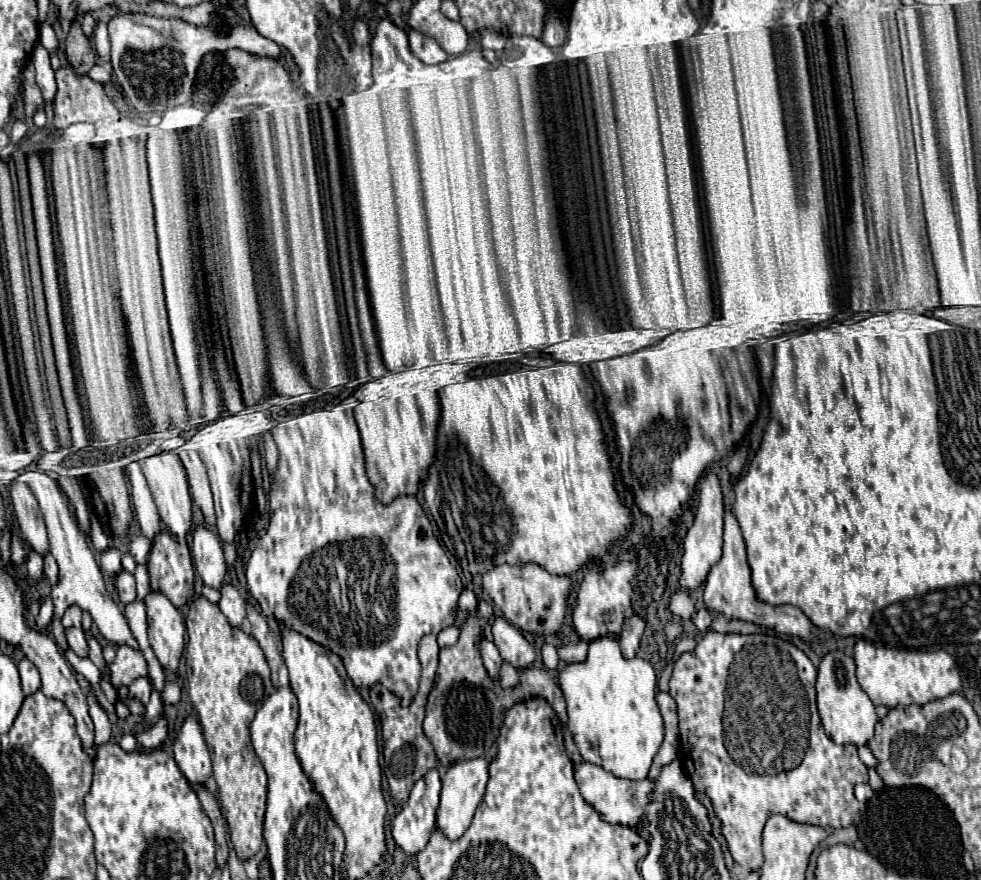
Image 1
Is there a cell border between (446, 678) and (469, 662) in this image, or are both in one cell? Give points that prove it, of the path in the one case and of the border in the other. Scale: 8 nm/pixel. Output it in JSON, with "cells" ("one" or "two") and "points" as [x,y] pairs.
{"cells":"one","points":[[454,675]]}

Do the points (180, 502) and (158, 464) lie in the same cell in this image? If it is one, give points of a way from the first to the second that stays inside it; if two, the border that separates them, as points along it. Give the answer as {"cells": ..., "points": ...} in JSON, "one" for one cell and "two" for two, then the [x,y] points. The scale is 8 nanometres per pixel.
{"cells":"one","points":[[177,494]]}

